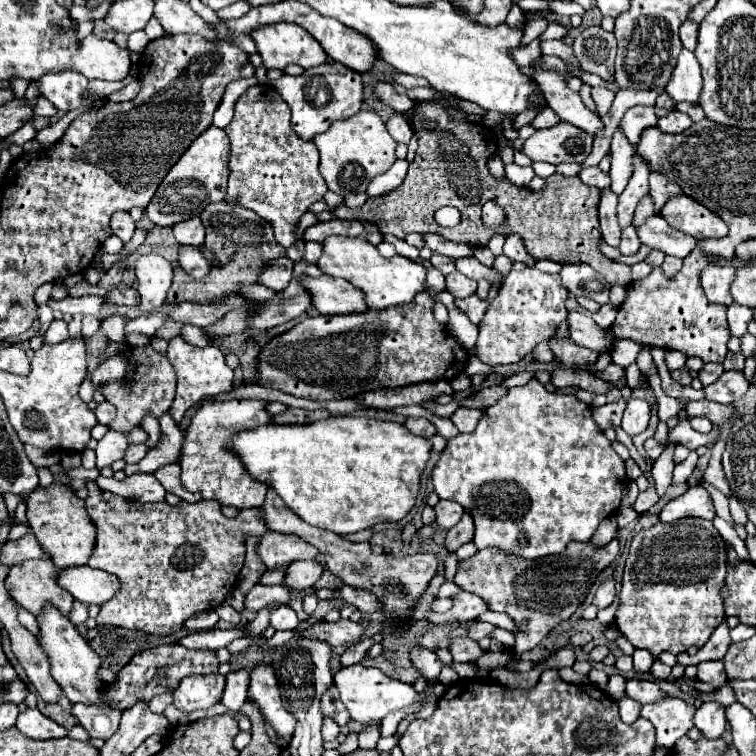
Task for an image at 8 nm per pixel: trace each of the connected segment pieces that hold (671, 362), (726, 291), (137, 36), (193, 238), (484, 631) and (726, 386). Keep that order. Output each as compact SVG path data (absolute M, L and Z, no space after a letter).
M668 350L664 360L666 360L666 366L668 366L668 370L672 372L672 370L678 370L678 368L684 368L686 354L682 354L682 352L678 352L678 350Z
M710 266L706 272L702 272L702 288L706 292L706 298L716 304L730 306L734 302L730 294L730 284L734 280L736 268L734 266Z
M138 30L138 32L134 32L134 34L128 36L128 48L134 50L134 52L142 52L148 42L150 40L148 40L148 36L142 30Z
M190 218L184 222L178 222L172 226L174 238L178 244L194 244L194 246L202 246L204 244L204 226L200 222L200 218Z
M478 622L478 624L470 626L468 632L470 632L470 638L472 638L472 640L480 640L480 638L484 638L484 636L490 636L490 634L494 632L494 628L496 628L496 626L492 626L492 624L488 624L488 622Z
M738 370L724 372L714 384L704 386L704 398L708 401L731 404L738 400L742 394L746 394L746 378Z

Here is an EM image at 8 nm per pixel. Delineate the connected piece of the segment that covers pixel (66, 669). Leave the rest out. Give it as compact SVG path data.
M46 602L42 612L36 616L38 626L40 626L40 634L36 636L36 642L40 644L40 648L46 652L48 662L50 662L50 674L52 678L62 684L68 700L72 704L82 702L82 704L104 704L100 688L104 686L104 682L98 678L98 668L100 668L100 658L96 656L96 652L90 648L88 640L78 632L78 628L66 618L62 616L62 612L58 608L54 608L54 604Z

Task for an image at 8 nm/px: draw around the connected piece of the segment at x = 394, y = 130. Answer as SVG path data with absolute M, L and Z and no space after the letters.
M398 112L386 122L386 128L388 128L390 136L396 142L404 142L404 144L408 144L410 138L412 138L412 134L414 134L412 128L410 128L410 124L408 124L408 120L402 114L398 114Z

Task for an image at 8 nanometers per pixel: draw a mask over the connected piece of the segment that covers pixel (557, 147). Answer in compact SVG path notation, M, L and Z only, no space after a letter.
M558 122L552 128L536 130L524 142L522 150L534 162L542 160L550 164L562 164L562 162L582 164L582 160L592 150L592 136L586 136L586 132L574 128L572 124Z

